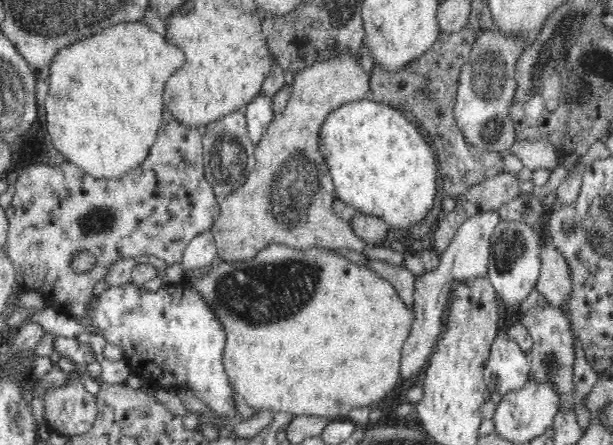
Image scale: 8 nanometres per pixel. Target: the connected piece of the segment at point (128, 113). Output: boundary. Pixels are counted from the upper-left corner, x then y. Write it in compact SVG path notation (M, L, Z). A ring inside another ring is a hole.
M144 21L117 22L103 32L59 51L52 59L50 91L41 114L46 117L48 135L66 161L94 178L122 178L148 156L163 119L163 94L168 79L185 63L185 54Z

